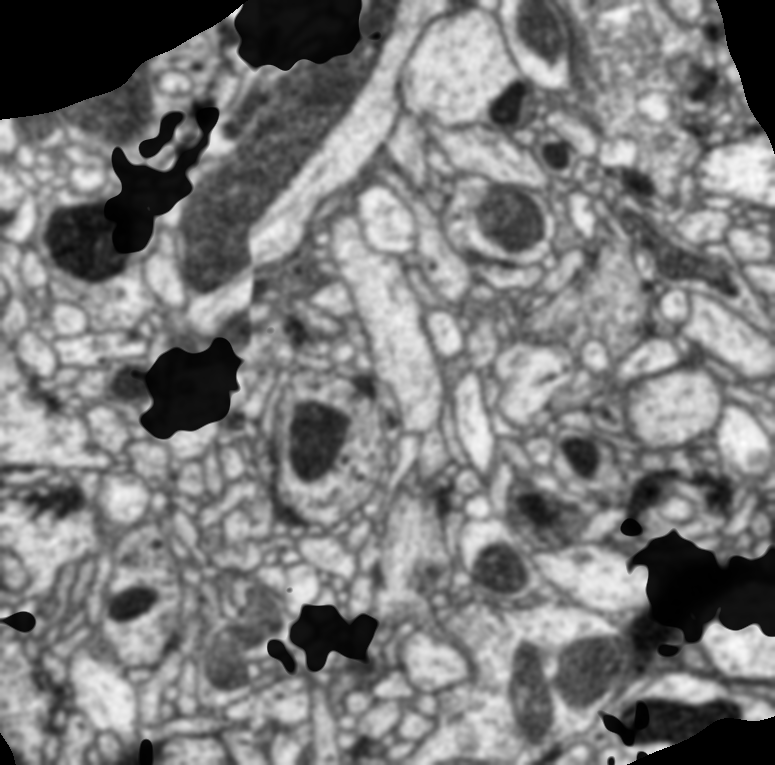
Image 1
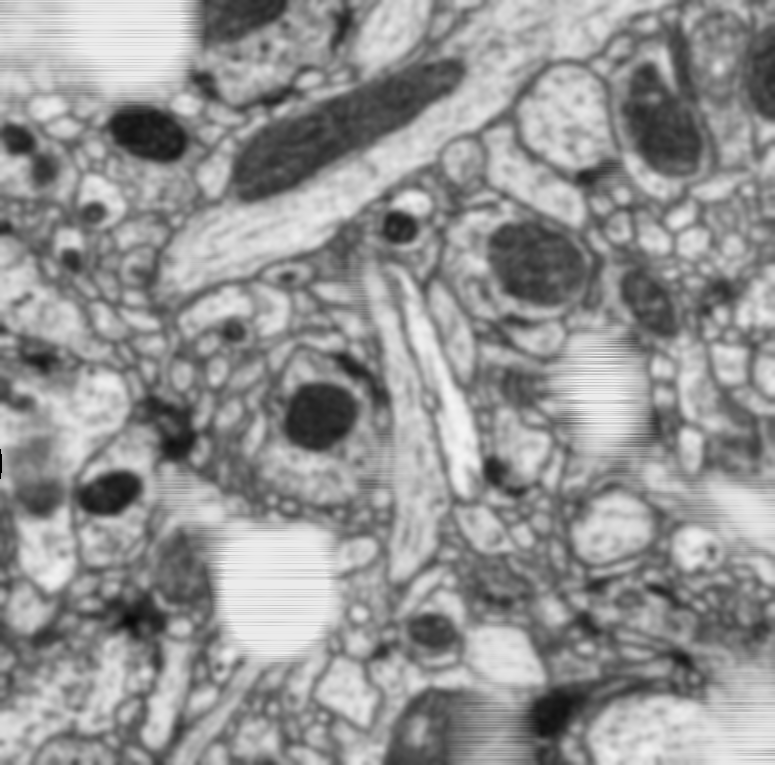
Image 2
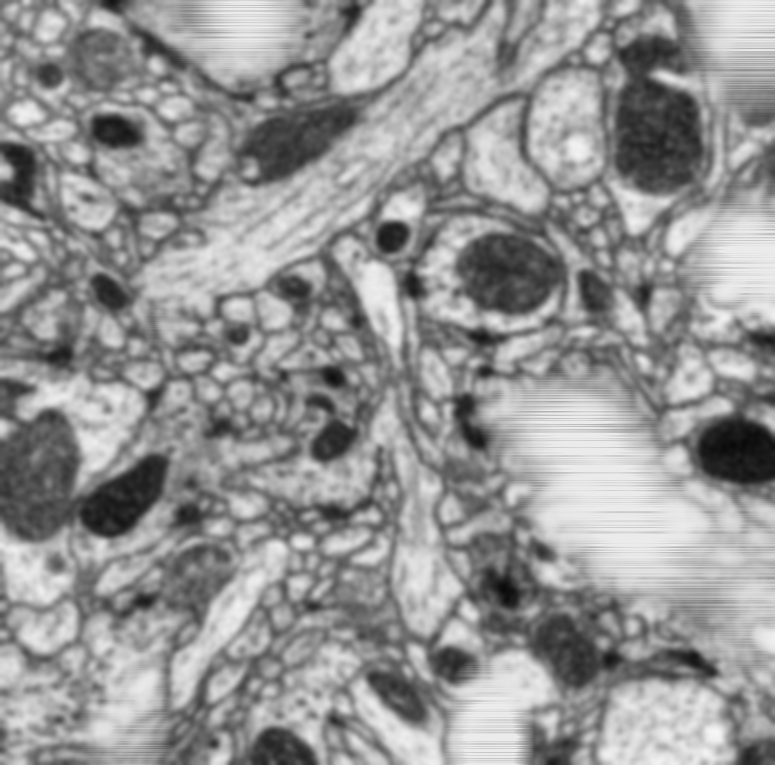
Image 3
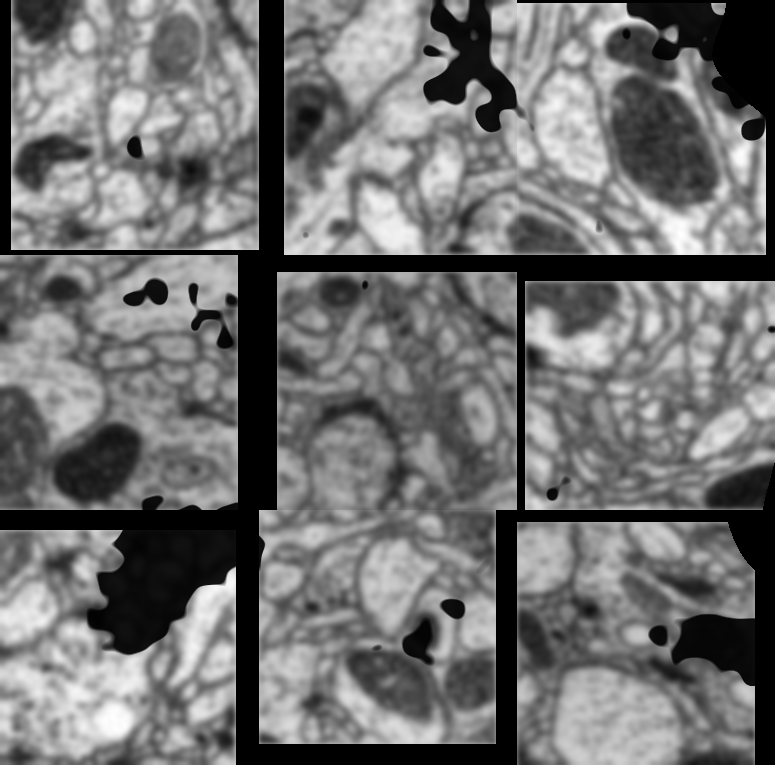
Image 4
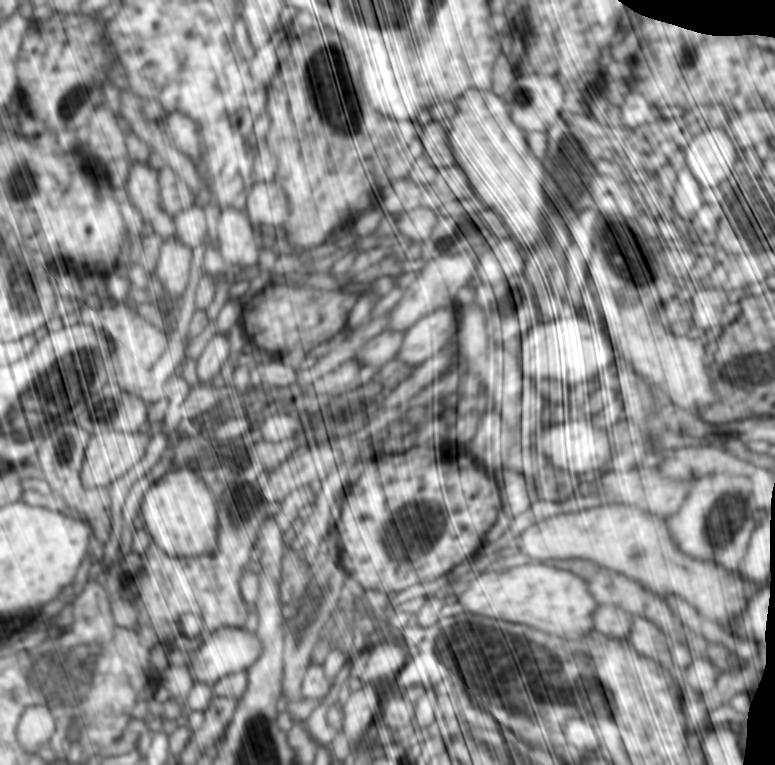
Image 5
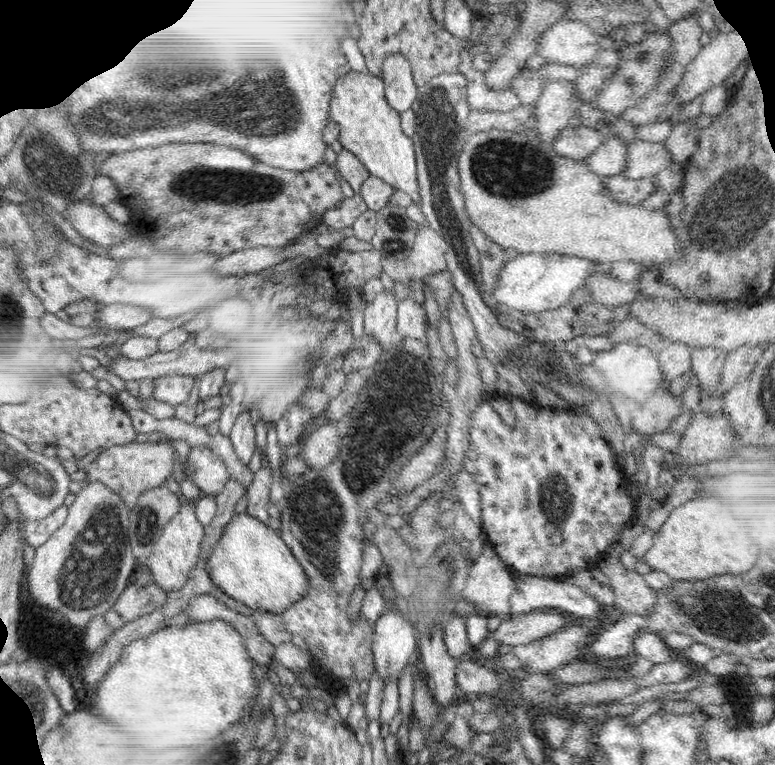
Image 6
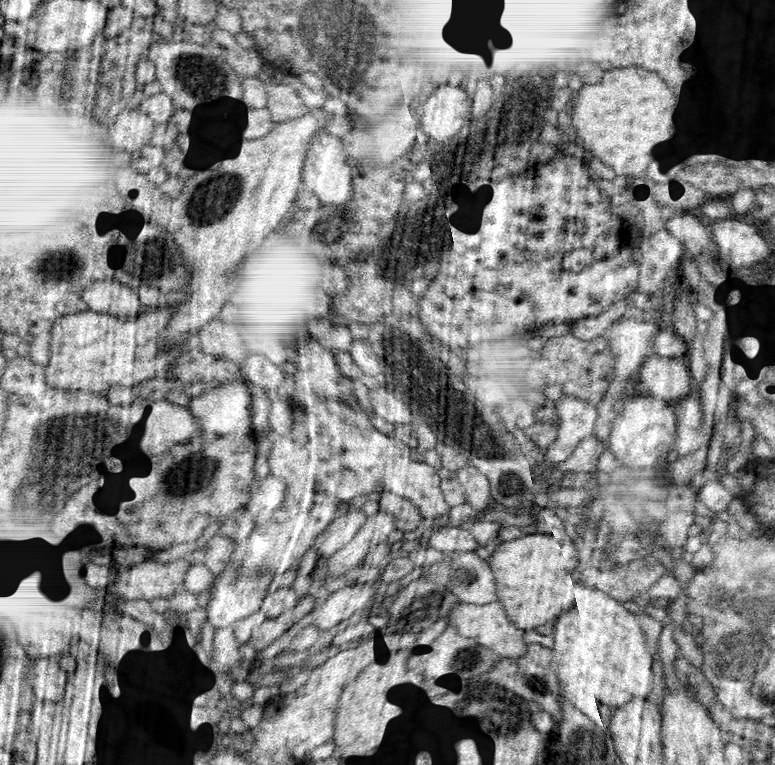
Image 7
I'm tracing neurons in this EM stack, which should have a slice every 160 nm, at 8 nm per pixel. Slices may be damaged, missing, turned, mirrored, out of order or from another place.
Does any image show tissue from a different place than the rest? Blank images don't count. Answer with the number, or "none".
none

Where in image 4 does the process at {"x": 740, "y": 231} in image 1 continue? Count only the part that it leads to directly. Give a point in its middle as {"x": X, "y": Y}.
{"x": 768, "y": 405}

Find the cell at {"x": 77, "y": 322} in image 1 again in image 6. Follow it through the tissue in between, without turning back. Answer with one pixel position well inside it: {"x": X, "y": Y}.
{"x": 458, "y": 18}

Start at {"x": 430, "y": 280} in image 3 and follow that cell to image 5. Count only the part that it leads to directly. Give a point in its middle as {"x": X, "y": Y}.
{"x": 413, "y": 520}

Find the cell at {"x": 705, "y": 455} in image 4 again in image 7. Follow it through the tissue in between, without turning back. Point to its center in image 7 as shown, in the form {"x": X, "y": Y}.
{"x": 669, "y": 379}

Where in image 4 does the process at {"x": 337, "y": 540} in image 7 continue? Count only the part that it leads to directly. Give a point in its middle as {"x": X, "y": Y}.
{"x": 192, "y": 635}

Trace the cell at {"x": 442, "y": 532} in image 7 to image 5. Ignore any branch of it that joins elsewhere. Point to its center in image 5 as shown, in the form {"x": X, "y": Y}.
{"x": 210, "y": 363}

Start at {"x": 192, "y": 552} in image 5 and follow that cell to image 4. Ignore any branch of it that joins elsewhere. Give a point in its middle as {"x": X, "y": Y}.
{"x": 539, "y": 559}

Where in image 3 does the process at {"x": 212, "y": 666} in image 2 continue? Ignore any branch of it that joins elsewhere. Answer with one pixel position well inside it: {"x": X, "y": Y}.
{"x": 254, "y": 641}

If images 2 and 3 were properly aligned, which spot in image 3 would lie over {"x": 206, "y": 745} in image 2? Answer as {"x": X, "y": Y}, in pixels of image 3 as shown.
{"x": 212, "y": 744}

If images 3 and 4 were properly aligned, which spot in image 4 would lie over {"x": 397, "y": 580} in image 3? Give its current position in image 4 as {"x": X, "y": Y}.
{"x": 370, "y": 552}

